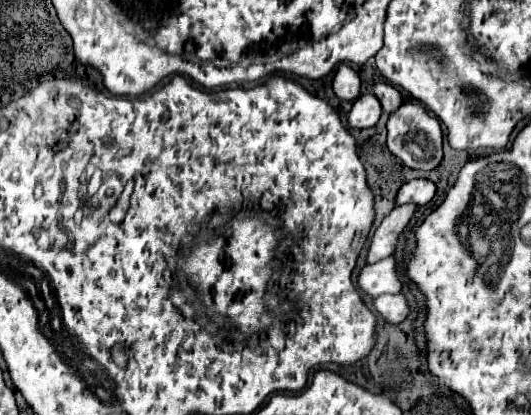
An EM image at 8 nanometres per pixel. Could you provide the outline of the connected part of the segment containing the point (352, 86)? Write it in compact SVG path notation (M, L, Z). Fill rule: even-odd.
M339 65L333 77L333 91L339 99L355 101L361 95L361 79L349 65Z

